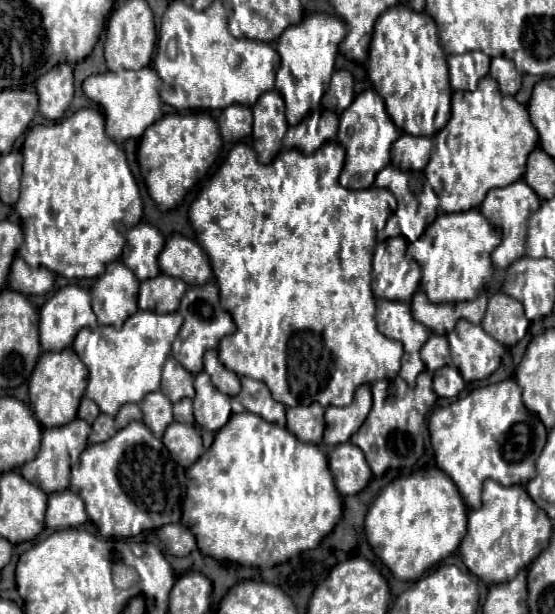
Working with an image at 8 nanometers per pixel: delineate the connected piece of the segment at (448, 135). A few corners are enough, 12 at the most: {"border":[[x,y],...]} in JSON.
{"border":[[491,77],[455,91],[424,175],[443,213],[519,181],[537,129]]}

